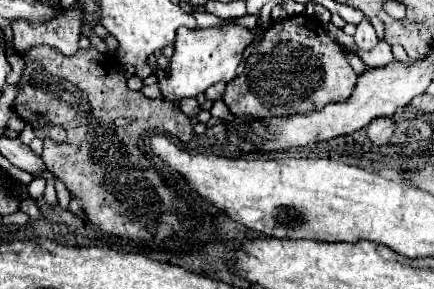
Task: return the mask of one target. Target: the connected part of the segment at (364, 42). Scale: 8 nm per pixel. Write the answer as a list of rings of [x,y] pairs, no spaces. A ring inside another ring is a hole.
[[[362,20],[356,28],[356,34],[354,34],[354,42],[358,48],[362,50],[370,50],[376,46],[378,38],[376,38],[376,32],[374,32],[374,26],[370,24],[370,20]]]

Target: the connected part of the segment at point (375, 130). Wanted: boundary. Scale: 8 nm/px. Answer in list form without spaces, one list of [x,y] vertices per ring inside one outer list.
[[[380,118],[380,120],[374,120],[372,124],[366,126],[368,138],[370,138],[376,146],[388,144],[388,140],[390,140],[390,136],[392,136],[392,130],[394,130],[394,122],[392,122],[390,118]]]

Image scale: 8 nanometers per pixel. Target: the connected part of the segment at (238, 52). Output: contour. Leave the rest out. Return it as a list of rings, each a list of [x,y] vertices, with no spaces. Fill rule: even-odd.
[[[226,20],[226,24],[220,28],[178,28],[174,40],[174,56],[170,58],[170,76],[158,82],[164,98],[170,102],[190,98],[220,80],[234,80],[236,68],[242,62],[242,54],[246,46],[252,44],[252,40],[252,30],[236,24],[234,20]]]

